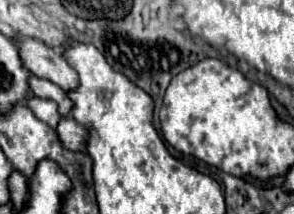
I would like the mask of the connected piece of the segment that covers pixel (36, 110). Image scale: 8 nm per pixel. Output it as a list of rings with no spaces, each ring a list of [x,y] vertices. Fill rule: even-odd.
[[[31,97],[27,103],[29,103],[29,109],[33,111],[33,115],[35,115],[37,119],[41,119],[41,121],[45,121],[49,127],[57,129],[57,119],[61,119],[61,117],[59,117],[59,113],[57,113],[57,103],[55,103],[55,101]]]

